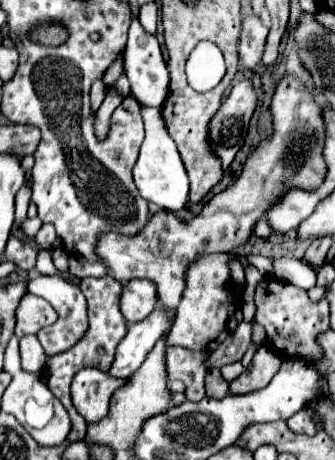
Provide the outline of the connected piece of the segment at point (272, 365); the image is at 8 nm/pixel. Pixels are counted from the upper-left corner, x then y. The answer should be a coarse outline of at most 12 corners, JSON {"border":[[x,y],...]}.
{"border":[[256,351],[248,371],[232,381],[232,395],[264,389],[282,359]]}

